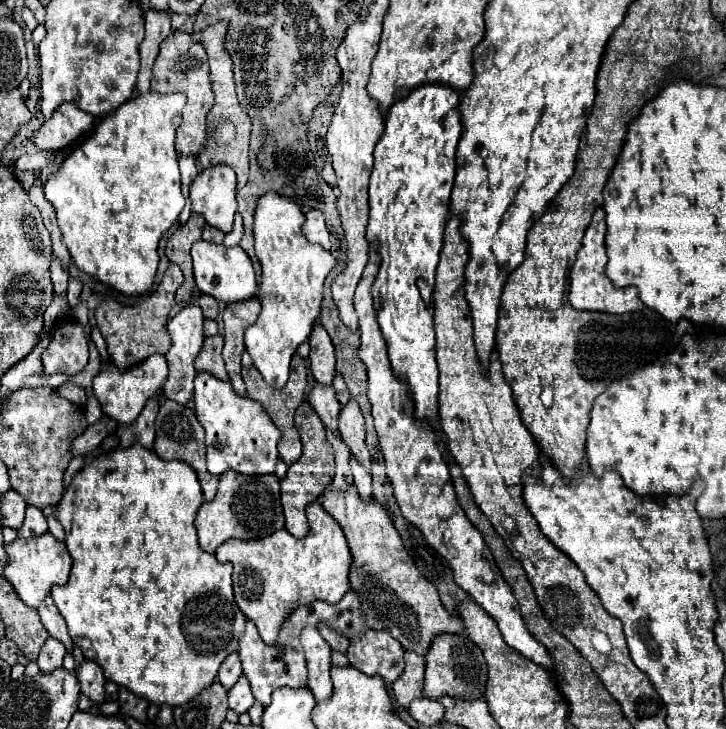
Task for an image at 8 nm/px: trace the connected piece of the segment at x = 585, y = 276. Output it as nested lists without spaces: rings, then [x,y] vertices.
[[[596,208],[590,226],[586,228],[586,234],[582,238],[582,248],[578,250],[578,258],[570,270],[570,304],[576,310],[596,310],[596,312],[610,312],[610,314],[626,314],[626,312],[638,312],[644,308],[642,300],[638,298],[636,288],[614,288],[610,278],[606,276],[606,246],[604,246],[604,234],[606,234],[606,222],[604,222],[604,210]]]

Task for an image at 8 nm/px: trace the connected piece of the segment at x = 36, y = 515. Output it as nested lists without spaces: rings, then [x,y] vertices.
[[[28,506],[26,508],[26,520],[20,526],[18,536],[36,536],[36,534],[42,534],[46,530],[48,530],[48,524],[46,524],[46,518],[44,518],[42,510]]]

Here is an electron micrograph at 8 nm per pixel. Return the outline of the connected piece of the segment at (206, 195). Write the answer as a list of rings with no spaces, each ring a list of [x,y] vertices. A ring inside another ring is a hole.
[[[226,164],[202,170],[190,188],[192,210],[222,232],[232,230],[236,214],[236,174]]]

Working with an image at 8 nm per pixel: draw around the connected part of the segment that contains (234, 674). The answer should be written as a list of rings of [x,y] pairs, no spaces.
[[[234,652],[234,654],[226,656],[224,664],[220,666],[218,682],[220,682],[224,688],[232,688],[240,676],[242,676],[242,666],[240,666],[240,658],[238,658],[238,654]]]

